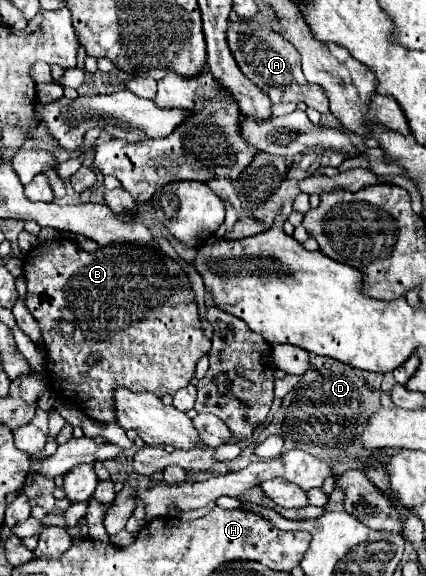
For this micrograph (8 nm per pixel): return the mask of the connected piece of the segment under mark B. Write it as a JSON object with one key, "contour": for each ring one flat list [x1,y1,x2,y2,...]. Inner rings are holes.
{"contour":[[54,240,48,246,36,246,28,252,24,278,28,286,26,308,42,330,50,390,56,396,74,400,78,408,96,422,118,424,114,416,116,388,152,392,158,398,166,394,174,396,174,392,190,384,196,362,210,350,210,340,200,328,198,308,188,276,178,262,156,250,122,244,106,246,88,254,70,240],[90,354,100,354,102,360,91,367,84,364]]}

